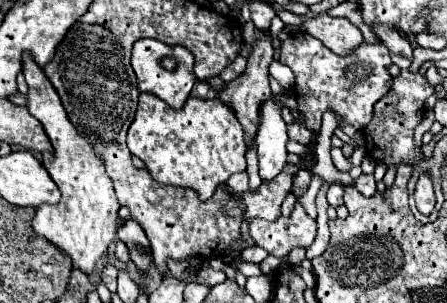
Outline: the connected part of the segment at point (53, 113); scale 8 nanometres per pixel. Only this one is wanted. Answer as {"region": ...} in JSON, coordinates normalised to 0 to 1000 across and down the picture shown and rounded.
{"region":[[[58,178],[54,191],[54,251],[67,284],[58,356],[76,389],[85,389],[121,482],[121,508],[98,508],[94,541],[130,607],[139,634],[139,667],[130,680],[94,680],[81,693],[72,726],[72,752],[81,772],[98,779],[112,805],[121,805],[139,838],[161,858],[161,878],[206,911],[219,898],[228,851],[242,832],[251,792],[260,792],[264,766],[264,693],[268,673],[260,660],[246,587],[233,568],[228,528],[215,515],[210,488],[174,442],[166,409],[152,396],[148,363],[112,284],[98,231],[76,211],[76,198]]]}

